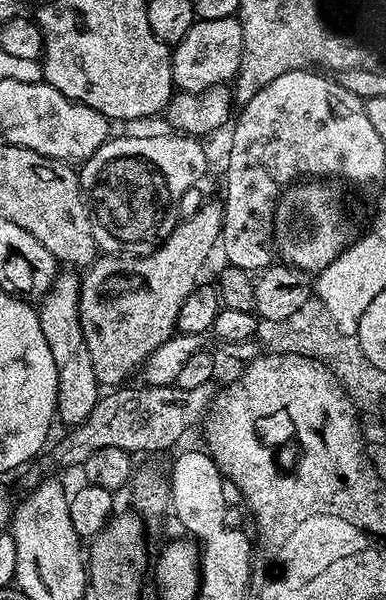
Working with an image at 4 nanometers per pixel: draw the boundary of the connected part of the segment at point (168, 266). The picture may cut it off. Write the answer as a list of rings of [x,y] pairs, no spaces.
[[[206,199],[196,215],[175,224],[166,242],[159,245],[153,253],[102,255],[81,274],[82,290],[78,296],[80,327],[84,331],[84,343],[88,343],[88,355],[92,355],[92,367],[96,371],[99,386],[118,387],[129,382],[129,377],[143,368],[152,353],[176,333],[181,308],[199,286],[198,276],[201,275],[210,252],[213,249],[215,252],[221,236],[222,201]]]

